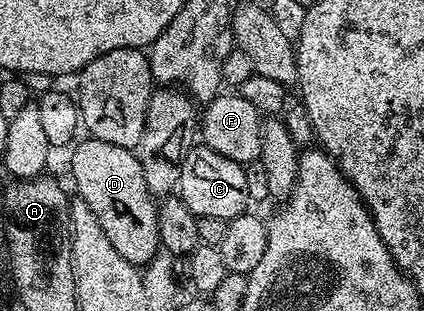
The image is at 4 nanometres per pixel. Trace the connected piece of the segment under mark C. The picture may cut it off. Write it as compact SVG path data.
M196 144L189 155L185 155L185 163L181 163L177 196L196 217L212 217L228 222L231 218L238 217L249 205L245 168L233 159L225 159L225 155L217 155L217 151L213 151L208 145Z

